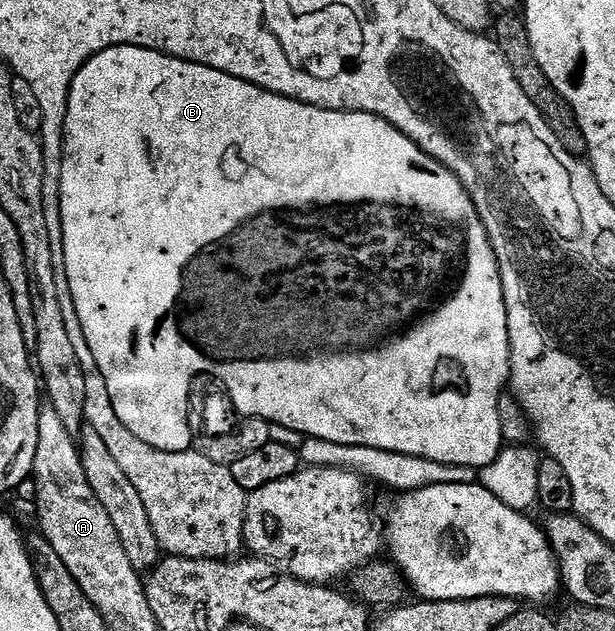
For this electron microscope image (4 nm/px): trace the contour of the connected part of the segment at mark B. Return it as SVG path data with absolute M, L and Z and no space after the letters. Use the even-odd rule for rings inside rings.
M120 44L120 45L119 45L119 46L115 46L115 47L114 47L114 48L108 48L108 49L107 49L107 50L103 50L103 51L102 51L102 52L100 52L100 53L99 53L99 54L95 54L95 55L94 55L94 56L92 56L92 57L91 57L91 59L89 59L89 60L88 60L88 61L87 61L87 63L85 63L85 65L83 65L83 67L82 67L82 68L81 68L81 69L80 69L80 70L79 70L79 74L75 74L75 78L74 78L74 79L73 79L73 85L72 85L72 86L71 86L71 90L70 90L70 91L69 91L69 109L68 109L68 110L67 110L67 118L66 118L66 119L65 119L65 153L64 153L64 154L63 154L63 174L62 174L62 175L61 175L61 213L62 213L62 214L63 214L63 242L62 242L62 243L61 243L61 247L60 247L60 249L59 249L59 256L60 256L60 259L61 259L61 260L62 260L62 261L63 261L63 276L64 276L64 279L66 279L66 280L68 280L68 282L69 282L69 285L70 285L70 286L71 286L71 298L72 298L72 299L73 299L73 301L74 301L74 302L75 302L75 310L76 310L76 312L77 312L77 313L79 313L79 322L80 322L80 323L81 323L81 324L82 324L82 326L83 326L83 334L84 334L84 335L85 335L85 336L86 336L86 337L87 337L87 346L91 346L91 354L95 354L95 362L96 362L96 363L97 363L97 365L98 365L98 366L99 366L99 370L100 370L100 371L101 371L101 373L102 373L102 374L103 374L103 378L104 378L104 379L105 379L105 381L106 381L106 382L107 382L107 394L111 394L111 406L115 406L115 414L119 414L119 420L120 420L120 421L121 421L121 422L123 422L123 424L124 424L124 425L125 425L125 426L127 426L127 430L131 430L131 434L135 434L135 438L143 438L143 442L147 442L147 446L155 446L155 450L167 450L167 451L168 451L168 452L188 452L188 451L190 451L190 449L192 449L192 448L193 448L193 447L194 447L194 444L193 444L193 428L192 428L192 426L191 426L191 425L189 425L189 383L191 383L191 382L192 382L192 380L193 380L193 379L195 379L195 378L196 378L196 376L201 376L201 375L203 375L203 374L204 374L204 372L210 372L210 374L211 374L211 375L213 375L213 376L222 376L222 378L223 378L223 379L225 379L225 385L223 385L223 388L224 388L224 391L225 391L225 392L226 392L226 393L227 393L227 395L228 395L228 398L229 398L229 400L230 400L230 402L231 402L231 403L232 403L232 404L233 404L233 405L235 405L235 406L236 406L236 407L237 407L237 412L238 412L238 415L239 415L239 416L240 416L240 417L243 417L243 418L256 418L256 419L259 419L259 420L267 420L267 421L269 421L269 423L270 423L270 425L272 425L272 424L278 424L278 425L279 425L279 426L285 426L285 427L290 427L290 428L291 428L291 430L295 430L295 431L299 431L299 432L302 432L302 434L303 434L303 435L304 435L304 436L305 436L305 437L307 437L307 438L308 438L308 437L311 437L311 436L314 436L314 437L315 437L315 438L323 438L323 439L324 439L324 440L326 440L326 441L327 441L327 442L339 442L339 443L340 443L340 444L342 444L342 445L343 445L343 446L371 446L371 447L372 447L372 448L374 448L374 449L375 449L375 450L387 450L387 451L388 451L388 452L394 452L394 453L395 453L395 454L411 454L411 455L412 455L412 456L418 456L418 457L419 457L419 458L427 458L427 459L428 459L428 460L430 460L430 461L431 461L431 462L439 462L439 463L440 463L440 464L450 464L450 465L451 465L451 467L473 467L473 468L476 468L476 469L478 469L478 470L480 470L480 469L482 469L482 468L485 468L485 467L486 467L486 466L487 466L487 465L488 465L488 464L489 464L489 463L493 463L493 462L495 462L495 460L496 460L496 458L497 458L497 456L498 456L498 455L500 455L500 453L501 453L501 452L502 452L502 449L503 449L503 437L502 437L502 435L501 435L501 410L500 410L500 407L499 407L499 405L500 405L500 402L501 402L501 398L502 398L502 395L503 395L503 393L504 393L504 392L505 392L505 391L506 391L506 388L507 388L507 385L508 385L508 382L509 382L509 331L508 331L508 330L507 330L507 306L506 306L506 305L505 305L505 299L504 299L504 298L503 298L503 282L502 282L502 281L501 281L501 274L500 274L500 272L499 272L499 262L498 262L498 261L497 261L497 259L496 259L496 258L495 258L495 250L494 250L494 249L493 249L493 247L492 247L492 246L491 246L491 238L490 238L490 237L489 237L489 235L488 235L488 234L487 234L487 230L486 230L486 229L485 229L485 227L484 227L484 226L483 226L483 222L482 222L482 221L481 221L481 218L480 218L480 216L479 216L479 214L478 214L478 213L477 213L477 207L476 207L476 206L475 206L475 202L474 202L474 201L473 201L473 199L471 199L471 197L470 197L470 196L469 196L469 191L467 191L467 190L466 190L466 189L465 189L465 187L464 187L464 186L463 186L463 182L459 182L459 178L458 178L458 177L457 177L457 176L456 176L456 175L455 175L455 174L453 174L453 173L452 173L452 172L451 172L451 170L447 170L447 166L443 166L443 165L442 165L442 164L440 164L440 162L438 162L438 161L437 161L437 160L436 160L436 159L435 159L435 158L431 158L431 154L427 154L427 153L426 153L426 152L425 152L425 151L423 151L423 149L422 149L422 148L420 148L420 147L419 147L419 145L418 145L418 144L416 144L416 143L415 143L415 142L411 142L411 138L407 138L407 137L406 137L406 136L405 136L405 135L403 135L403 134L402 134L402 133L401 133L401 132L400 132L400 131L399 131L399 130L398 130L398 129L397 129L397 128L396 128L396 126L395 126L395 125L393 125L393 124L388 124L388 122L386 122L386 121L385 121L385 120L384 120L384 119L383 119L383 118L379 118L379 117L378 117L378 116L372 116L372 115L371 115L371 114L367 114L367 113L366 113L366 112L333 112L333 111L331 111L331 109L330 109L330 108L316 108L316 107L315 107L315 106L311 106L311 105L310 105L310 104L304 104L304 103L303 103L303 102L299 102L299 101L298 101L298 100L293 100L293 99L291 99L291 97L289 97L289 96L280 96L280 95L279 95L279 94L275 94L275 93L274 93L274 92L268 92L268 91L267 91L267 90L263 90L263 89L262 89L262 88L260 88L260 87L259 87L259 86L255 86L255 85L254 85L254 84L252 84L252 83L251 83L251 82L247 82L247 81L246 81L246 80L244 80L244 79L243 79L243 78L235 78L235 77L234 77L234 76L232 76L232 75L231 75L231 74L227 74L227 73L226 73L226 72L224 72L224 71L223 71L223 70L215 70L215 69L214 69L214 68L212 68L212 67L211 67L211 66L203 66L203 65L202 65L202 64L196 64L196 63L195 63L195 61L193 61L193 60L180 60L180 59L179 59L179 58L175 58L175 57L174 57L174 56L168 56L168 54L166 54L166 53L165 53L165 52L156 52L156 51L155 51L155 50L147 50L147 49L146 49L146 48L140 48L140 47L139 47L139 46L135 46L135 45L134 45L134 44Z

